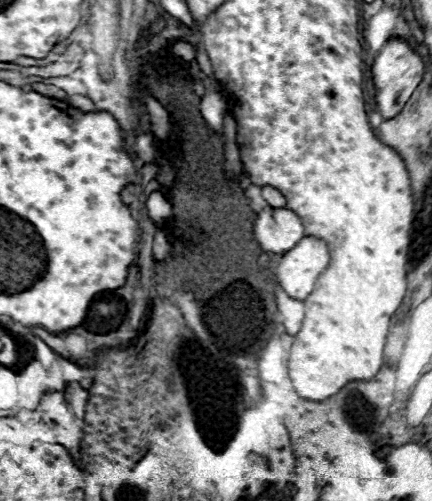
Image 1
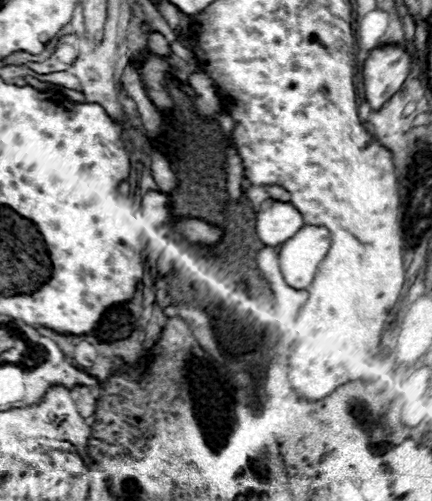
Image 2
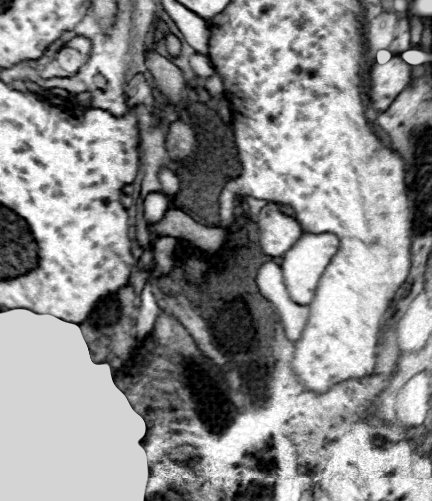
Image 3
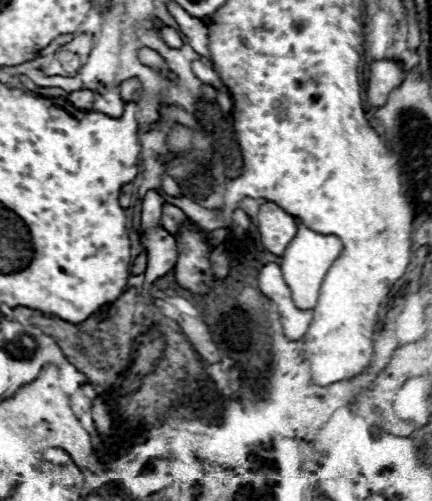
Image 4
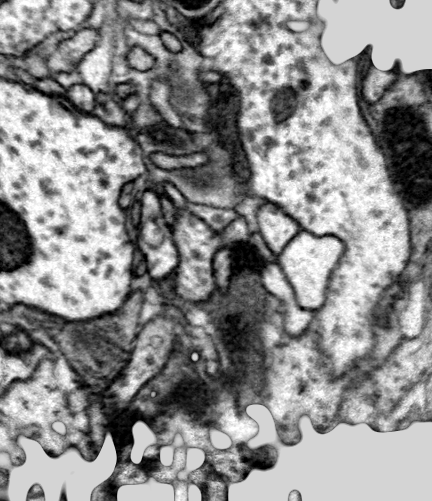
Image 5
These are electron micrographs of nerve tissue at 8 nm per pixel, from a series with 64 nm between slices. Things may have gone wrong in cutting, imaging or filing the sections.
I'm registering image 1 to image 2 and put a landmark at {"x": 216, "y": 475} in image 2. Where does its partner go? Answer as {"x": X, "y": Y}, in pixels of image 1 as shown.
{"x": 218, "y": 470}

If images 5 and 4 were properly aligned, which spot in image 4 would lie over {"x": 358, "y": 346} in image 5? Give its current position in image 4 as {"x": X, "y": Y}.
{"x": 353, "y": 347}

